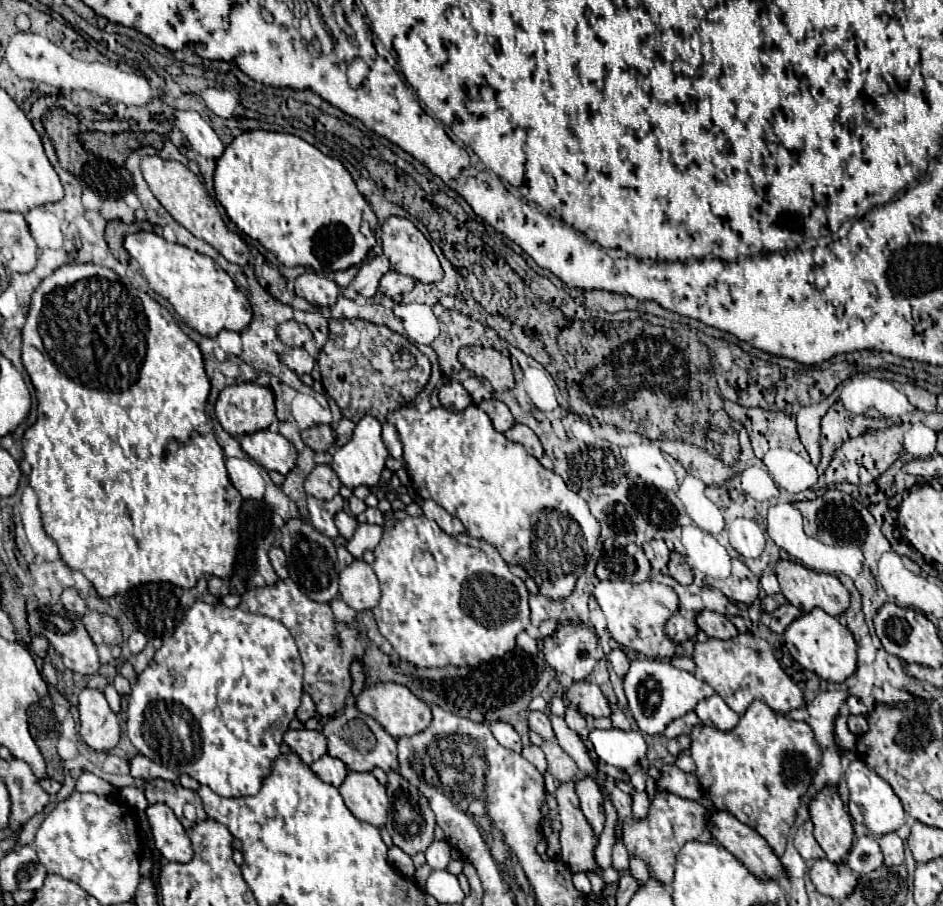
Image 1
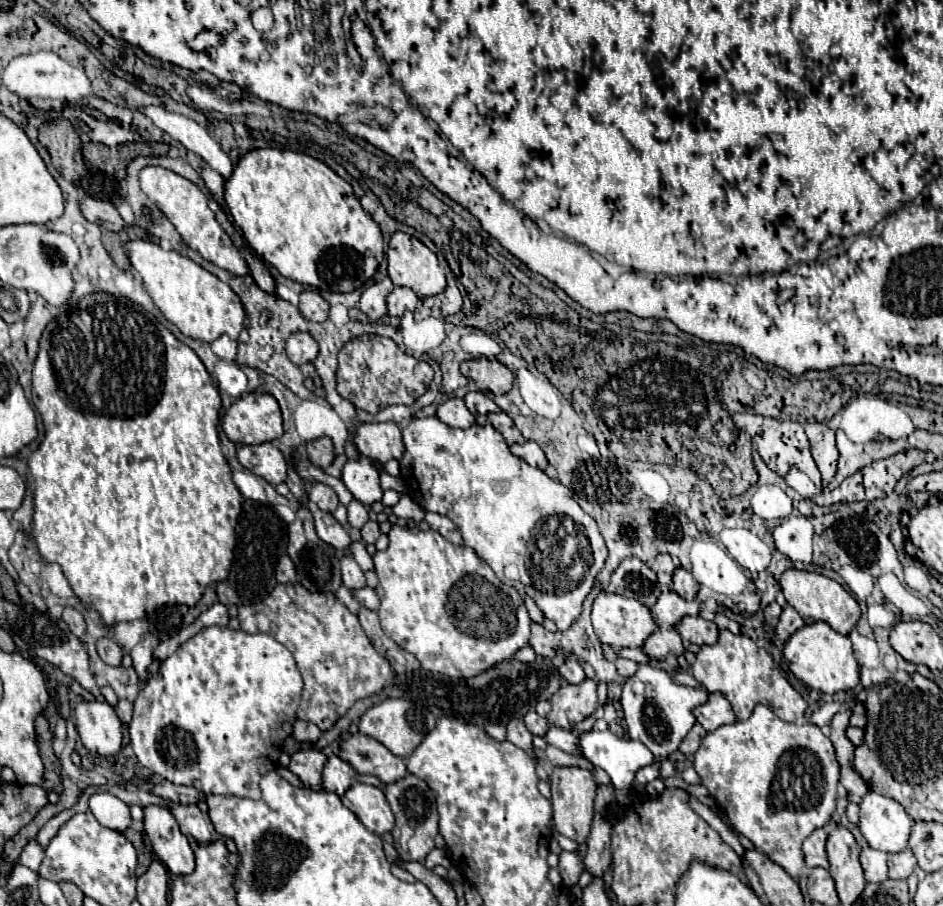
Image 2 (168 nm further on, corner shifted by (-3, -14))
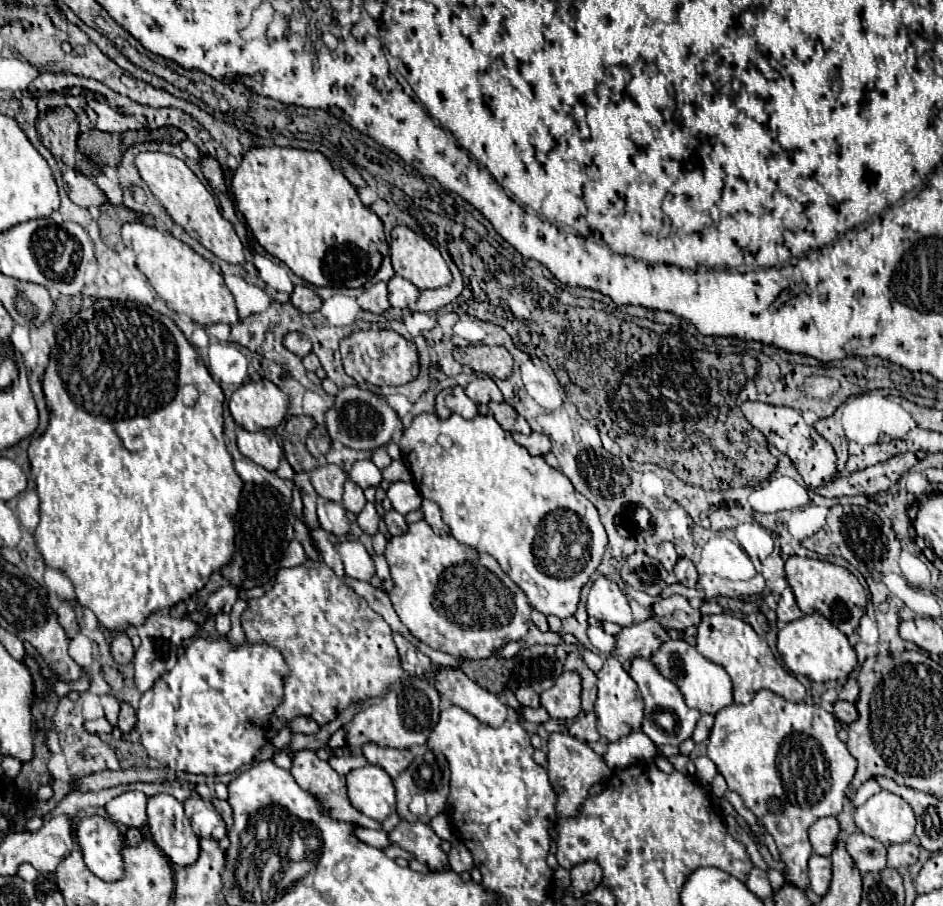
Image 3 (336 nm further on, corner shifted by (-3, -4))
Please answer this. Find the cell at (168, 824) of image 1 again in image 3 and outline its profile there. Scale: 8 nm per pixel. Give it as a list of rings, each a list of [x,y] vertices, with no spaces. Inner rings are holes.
[[[156,794],[148,798],[148,826],[158,848],[178,866],[192,866],[198,860],[198,836],[192,832],[190,820],[184,816],[182,804],[170,794]]]

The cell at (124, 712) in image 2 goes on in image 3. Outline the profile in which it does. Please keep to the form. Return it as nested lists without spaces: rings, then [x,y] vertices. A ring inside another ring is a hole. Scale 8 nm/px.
[[[120,702],[120,720],[118,720],[118,728],[122,730],[122,734],[128,734],[136,724],[136,710],[128,704],[128,702]]]

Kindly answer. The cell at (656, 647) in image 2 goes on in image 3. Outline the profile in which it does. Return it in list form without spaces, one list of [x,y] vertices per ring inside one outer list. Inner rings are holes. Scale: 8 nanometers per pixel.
[[[648,618],[634,626],[622,628],[616,636],[616,654],[622,654],[624,658],[650,658],[666,640],[670,640],[670,636],[662,624],[656,618]]]

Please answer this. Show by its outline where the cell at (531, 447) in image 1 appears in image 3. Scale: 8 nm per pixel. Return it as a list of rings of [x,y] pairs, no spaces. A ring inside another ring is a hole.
[[[516,432],[516,434],[512,434],[512,436],[514,436],[514,440],[516,440],[520,446],[524,446],[532,456],[546,456],[546,454],[550,452],[550,440],[548,440],[548,436],[544,436],[544,434],[532,432],[530,436],[524,436],[524,434]]]

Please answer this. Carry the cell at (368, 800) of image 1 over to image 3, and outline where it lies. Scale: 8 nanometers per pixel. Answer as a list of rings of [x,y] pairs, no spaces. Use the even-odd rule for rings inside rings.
[[[380,766],[356,768],[346,774],[348,798],[350,804],[374,818],[376,822],[384,822],[392,812],[396,812],[396,792],[392,778]]]

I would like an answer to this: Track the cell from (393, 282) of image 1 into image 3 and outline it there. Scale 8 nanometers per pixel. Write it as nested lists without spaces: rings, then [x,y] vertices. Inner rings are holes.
[[[394,276],[388,282],[388,292],[390,292],[390,306],[392,308],[410,308],[420,296],[420,290],[406,278]]]

